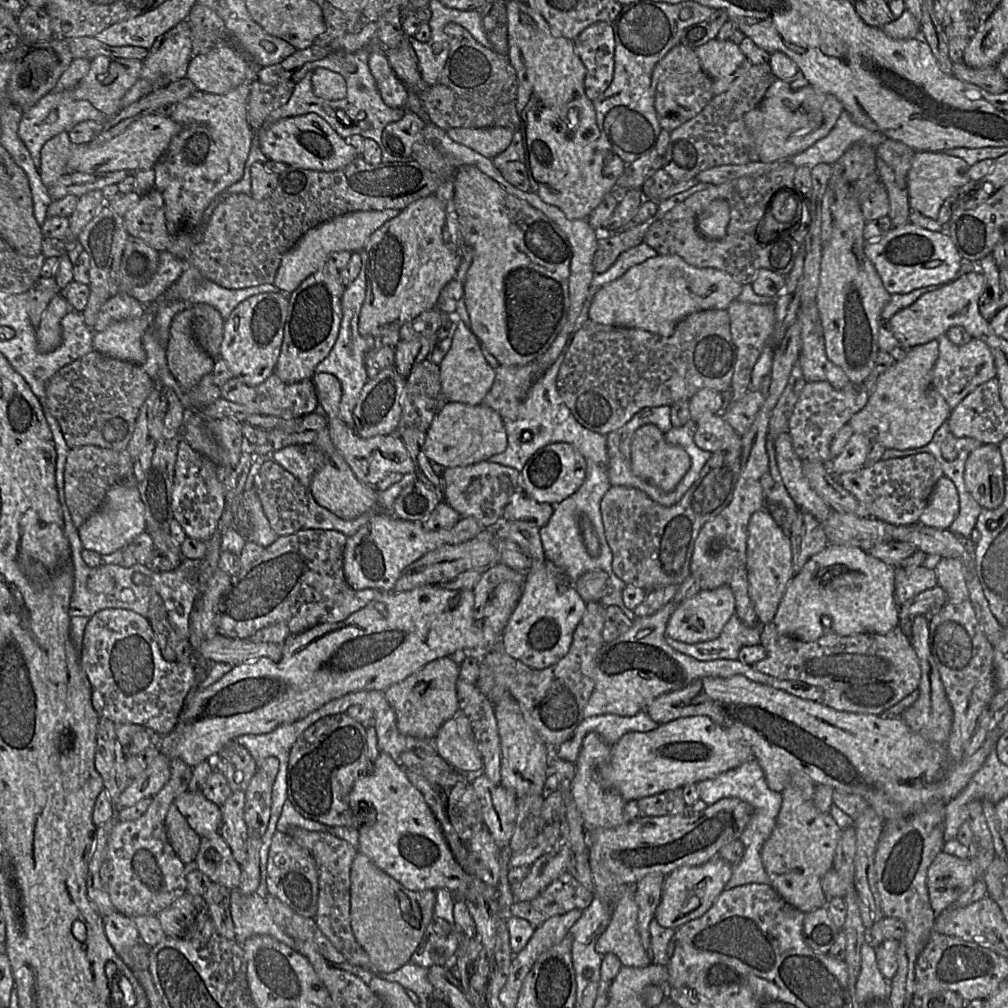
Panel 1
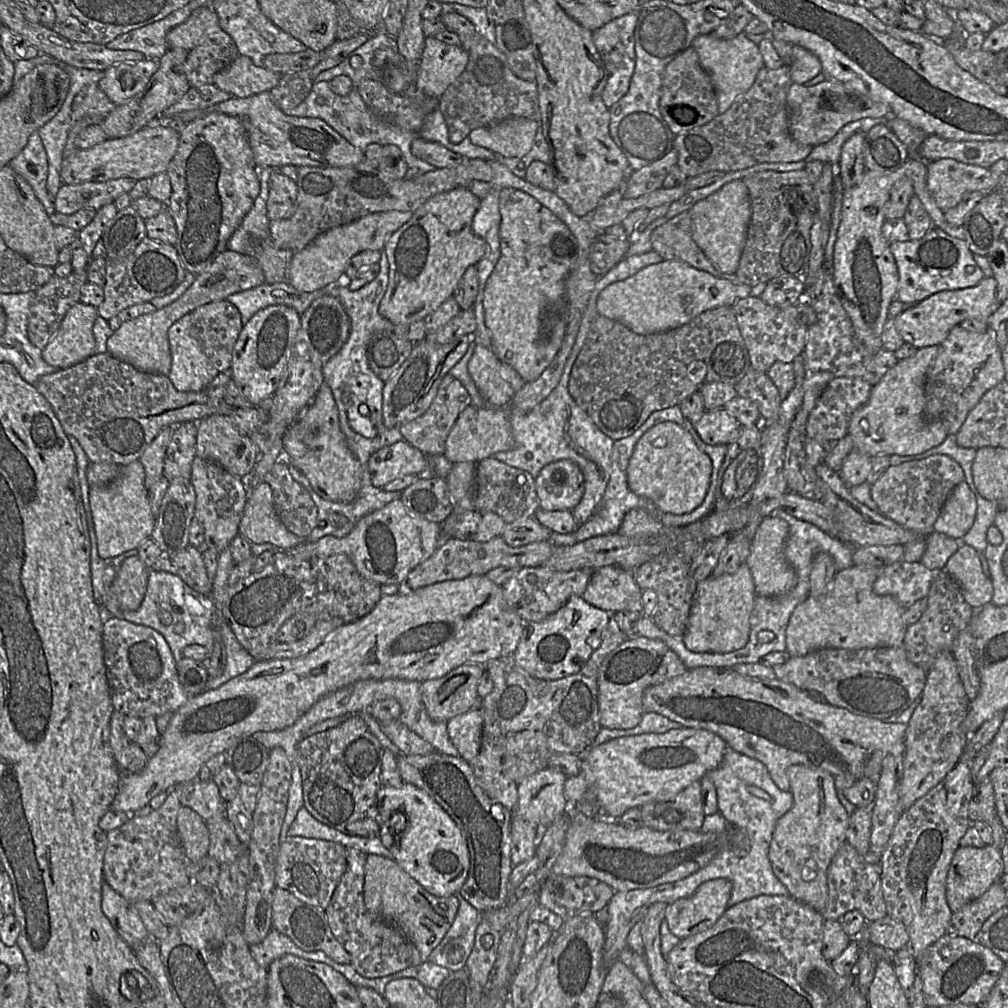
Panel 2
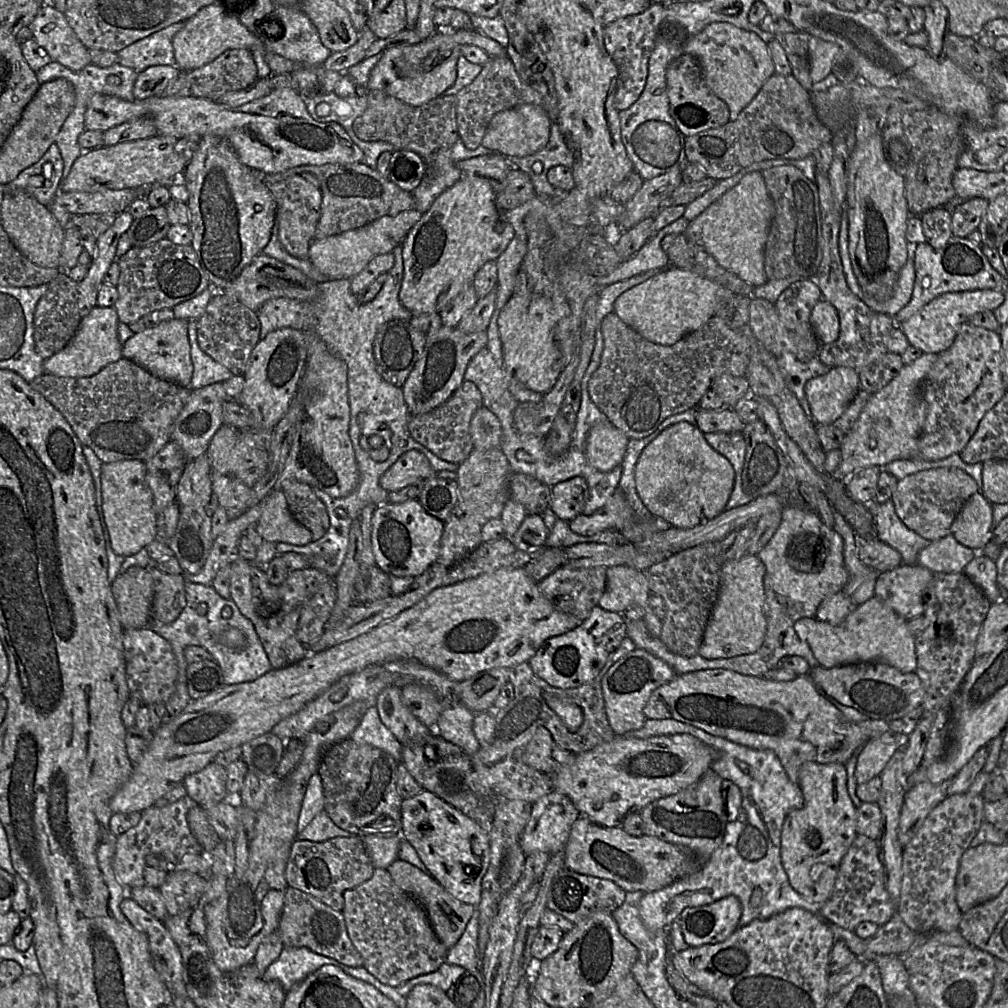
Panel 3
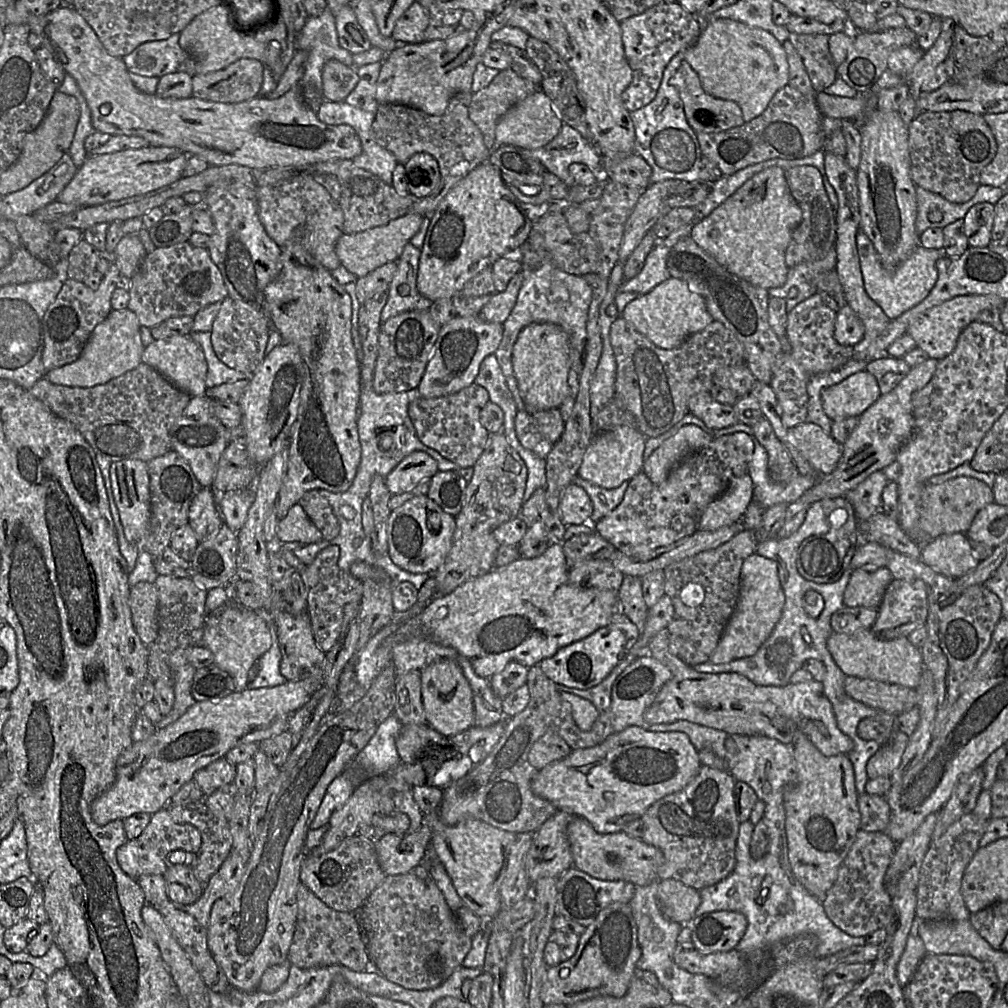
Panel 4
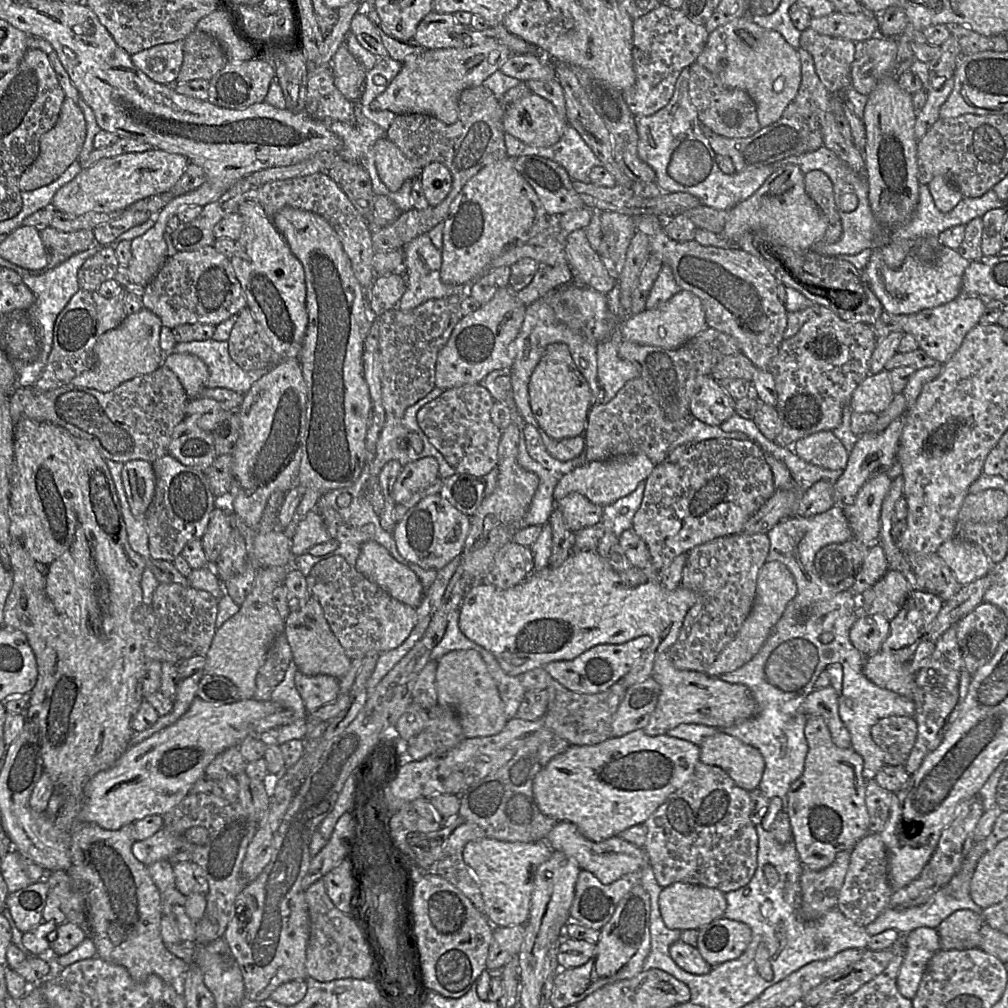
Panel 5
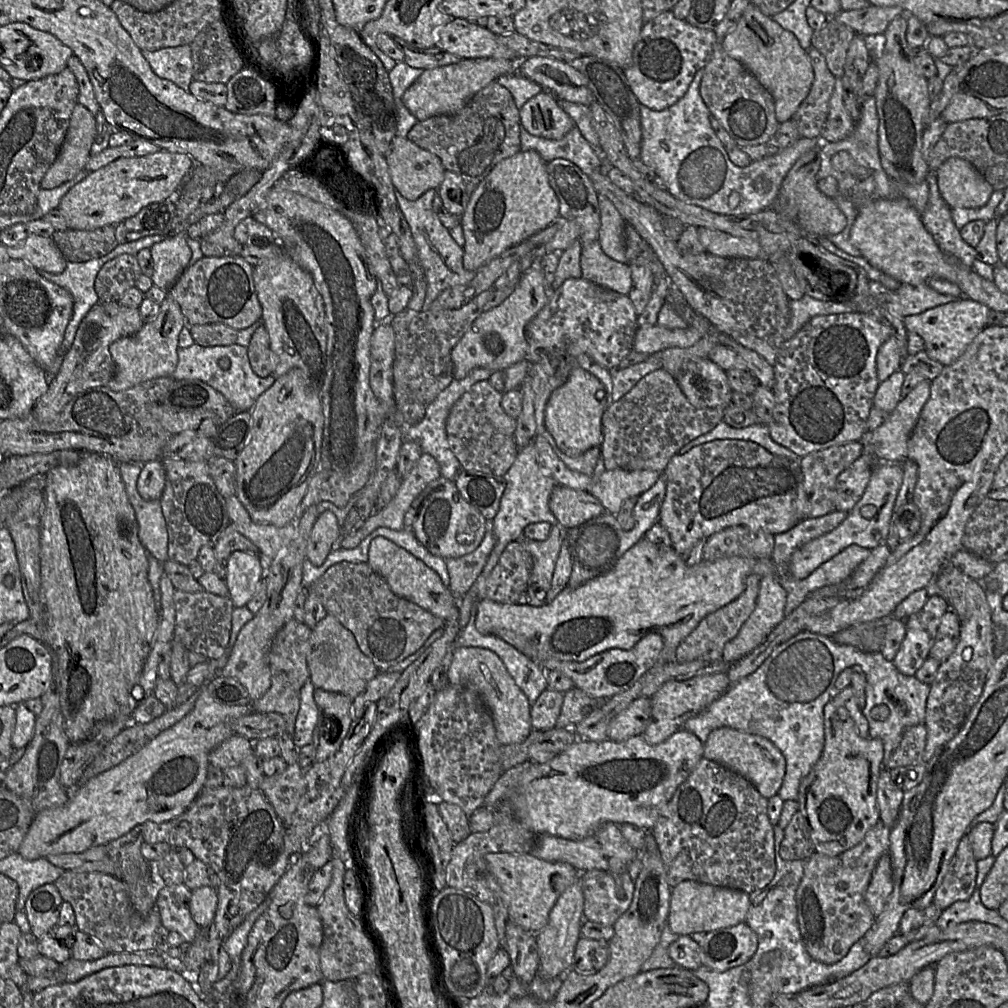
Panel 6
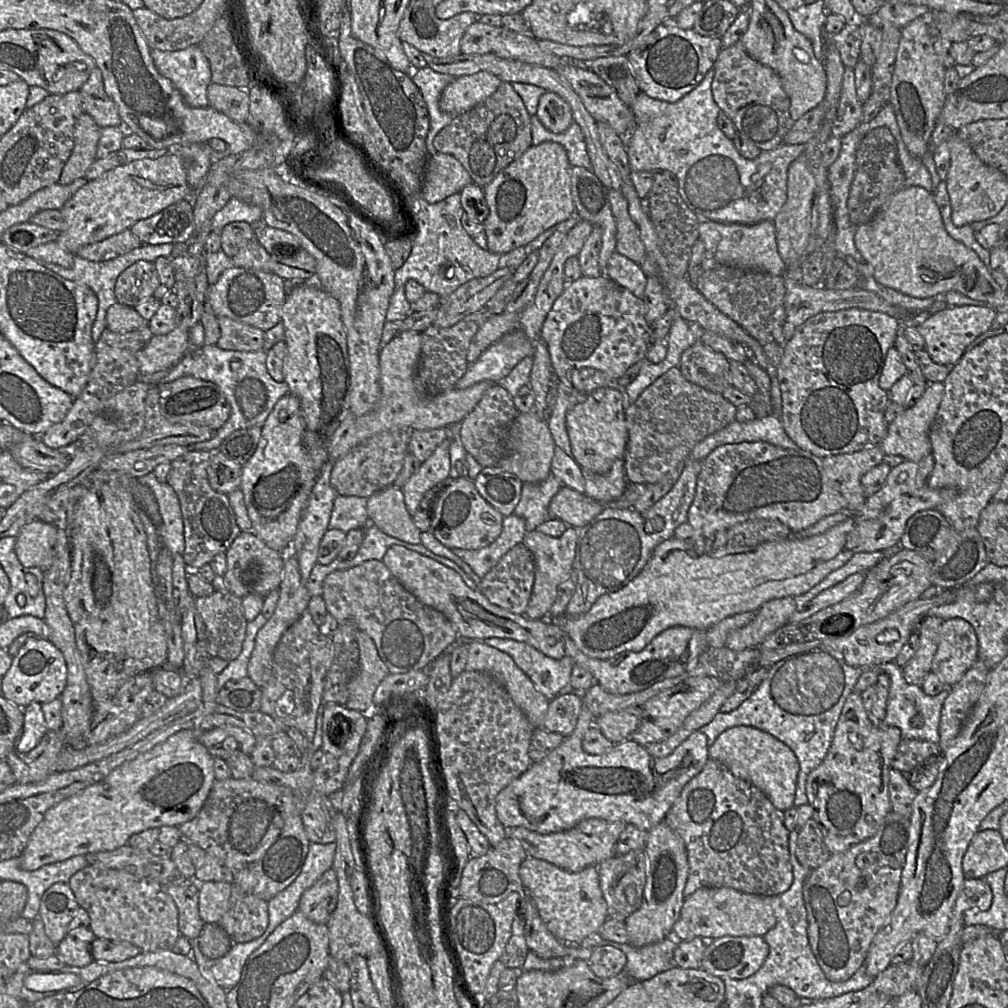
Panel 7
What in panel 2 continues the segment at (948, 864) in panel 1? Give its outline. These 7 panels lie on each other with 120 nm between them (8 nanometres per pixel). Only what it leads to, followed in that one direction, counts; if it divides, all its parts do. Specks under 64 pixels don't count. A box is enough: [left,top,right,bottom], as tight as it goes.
[946,844,1004,912]

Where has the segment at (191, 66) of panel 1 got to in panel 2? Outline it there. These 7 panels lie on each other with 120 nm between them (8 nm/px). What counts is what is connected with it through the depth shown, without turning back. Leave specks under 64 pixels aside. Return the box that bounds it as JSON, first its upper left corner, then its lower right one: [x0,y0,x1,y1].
[212,54,281,97]

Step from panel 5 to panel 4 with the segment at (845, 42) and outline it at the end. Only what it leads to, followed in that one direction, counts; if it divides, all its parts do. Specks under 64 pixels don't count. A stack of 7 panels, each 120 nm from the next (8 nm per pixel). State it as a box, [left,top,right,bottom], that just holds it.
[788,33,838,93]

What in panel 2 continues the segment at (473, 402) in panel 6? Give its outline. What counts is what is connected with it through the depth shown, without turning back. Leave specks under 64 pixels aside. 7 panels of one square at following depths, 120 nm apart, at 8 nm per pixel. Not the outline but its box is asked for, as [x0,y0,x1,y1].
[399,375,471,455]

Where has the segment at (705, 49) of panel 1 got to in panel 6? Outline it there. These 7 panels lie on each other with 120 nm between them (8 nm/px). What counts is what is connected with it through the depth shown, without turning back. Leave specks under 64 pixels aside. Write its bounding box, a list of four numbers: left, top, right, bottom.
[719,3,814,124]

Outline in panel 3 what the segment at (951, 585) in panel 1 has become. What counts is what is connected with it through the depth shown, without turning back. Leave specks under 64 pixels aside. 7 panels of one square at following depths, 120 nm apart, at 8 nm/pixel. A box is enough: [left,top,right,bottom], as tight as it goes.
[964,551,1001,603]

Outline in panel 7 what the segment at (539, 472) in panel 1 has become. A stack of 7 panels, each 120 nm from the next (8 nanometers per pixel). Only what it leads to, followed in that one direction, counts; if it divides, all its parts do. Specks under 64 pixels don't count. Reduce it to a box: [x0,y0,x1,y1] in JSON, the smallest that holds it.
[549,486,606,528]

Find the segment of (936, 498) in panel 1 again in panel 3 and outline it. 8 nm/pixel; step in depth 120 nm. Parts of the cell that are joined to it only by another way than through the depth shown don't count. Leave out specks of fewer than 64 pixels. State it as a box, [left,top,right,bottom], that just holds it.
[950,492,994,553]

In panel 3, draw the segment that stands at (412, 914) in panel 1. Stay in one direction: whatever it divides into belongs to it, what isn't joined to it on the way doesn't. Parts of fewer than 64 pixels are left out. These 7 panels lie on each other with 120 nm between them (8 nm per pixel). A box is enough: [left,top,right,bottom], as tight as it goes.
[386,859,475,948]

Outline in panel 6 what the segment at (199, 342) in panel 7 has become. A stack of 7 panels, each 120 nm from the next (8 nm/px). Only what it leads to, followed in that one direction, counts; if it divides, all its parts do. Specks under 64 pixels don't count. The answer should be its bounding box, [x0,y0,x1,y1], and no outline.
[170,343,276,412]

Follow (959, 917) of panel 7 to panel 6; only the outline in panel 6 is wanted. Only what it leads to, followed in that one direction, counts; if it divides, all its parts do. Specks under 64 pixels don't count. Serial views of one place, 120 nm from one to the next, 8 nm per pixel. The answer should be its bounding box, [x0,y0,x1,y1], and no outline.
[932,832,977,913]

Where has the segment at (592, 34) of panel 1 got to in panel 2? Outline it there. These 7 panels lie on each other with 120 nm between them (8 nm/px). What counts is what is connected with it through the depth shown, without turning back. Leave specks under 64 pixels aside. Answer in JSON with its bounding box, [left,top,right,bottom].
[592,13,636,108]

